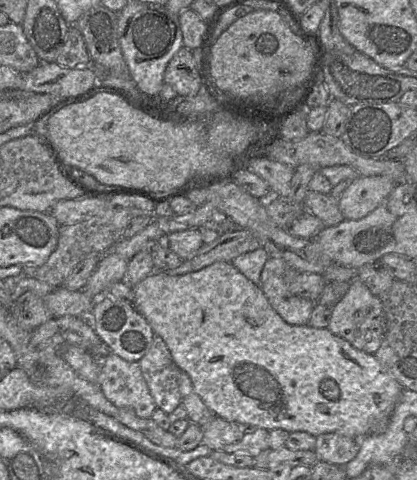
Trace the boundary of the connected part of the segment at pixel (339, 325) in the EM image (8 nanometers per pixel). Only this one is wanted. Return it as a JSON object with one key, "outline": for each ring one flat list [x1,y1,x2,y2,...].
{"outline":[[354,279,343,298,331,308,327,329,345,339,356,349,374,354,385,334,385,315,380,298,372,294,363,282]]}

